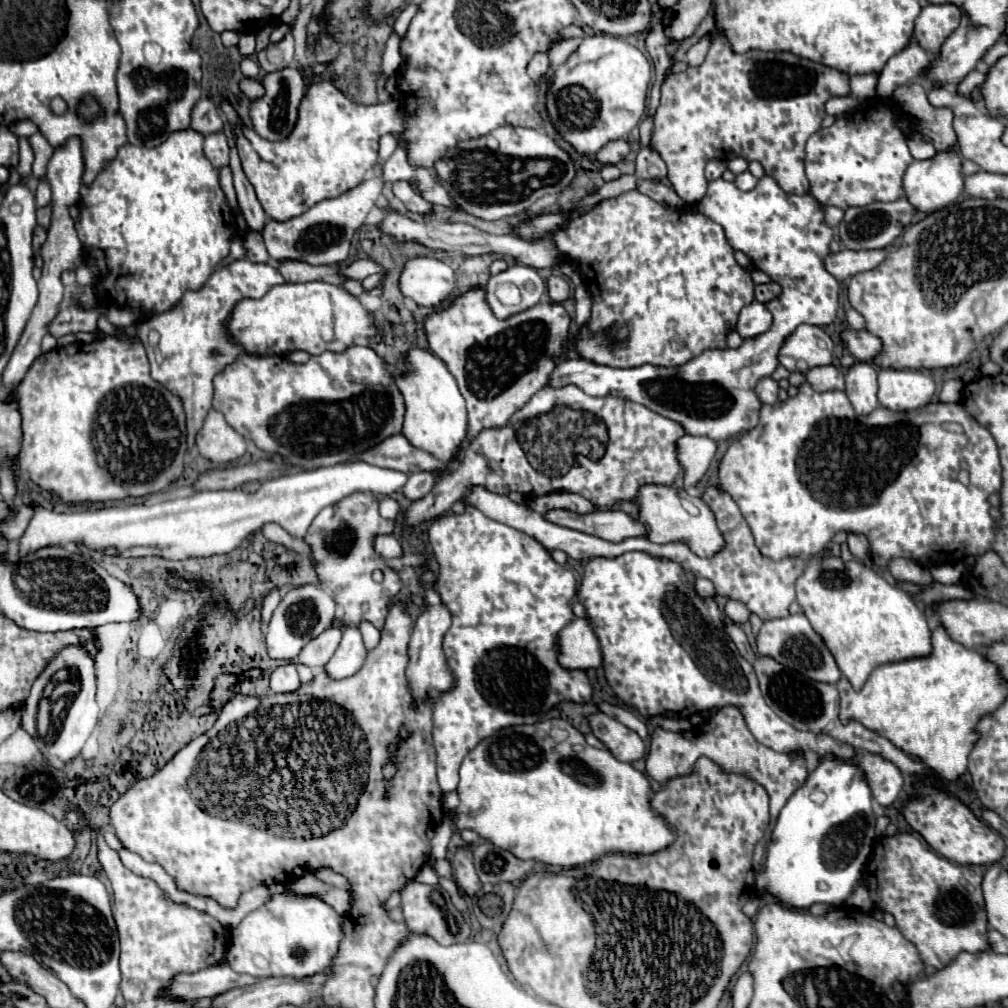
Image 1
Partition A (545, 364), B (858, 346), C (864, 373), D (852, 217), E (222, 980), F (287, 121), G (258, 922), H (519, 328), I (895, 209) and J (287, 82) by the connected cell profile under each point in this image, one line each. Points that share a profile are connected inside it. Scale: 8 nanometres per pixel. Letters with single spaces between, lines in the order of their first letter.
A H
B
C
D I
E
F J
G

